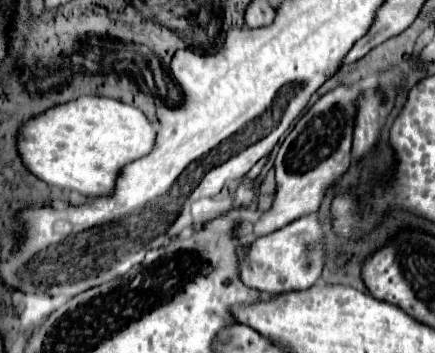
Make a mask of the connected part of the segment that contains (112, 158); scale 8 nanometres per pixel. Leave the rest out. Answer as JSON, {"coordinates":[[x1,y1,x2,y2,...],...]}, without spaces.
{"coordinates":[[84,95,24,121,16,137,16,147,26,169,50,187,96,197,108,195,114,189,118,171,126,163,152,151,154,137,156,131,140,109,108,97]]}

